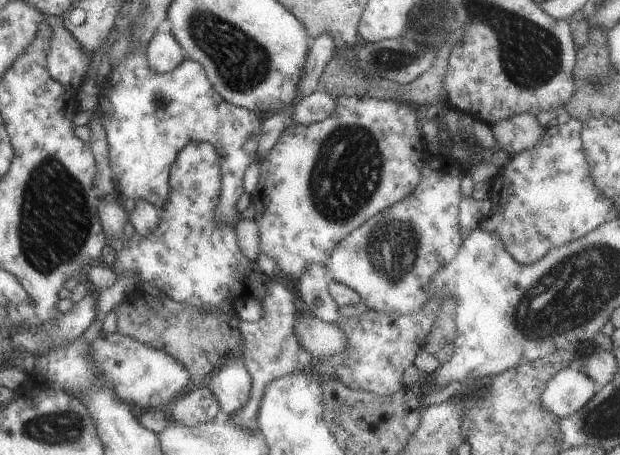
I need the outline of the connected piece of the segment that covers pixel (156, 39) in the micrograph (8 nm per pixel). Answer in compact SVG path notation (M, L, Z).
M155 32L146 46L144 60L148 70L164 74L185 60L184 53L169 33Z

